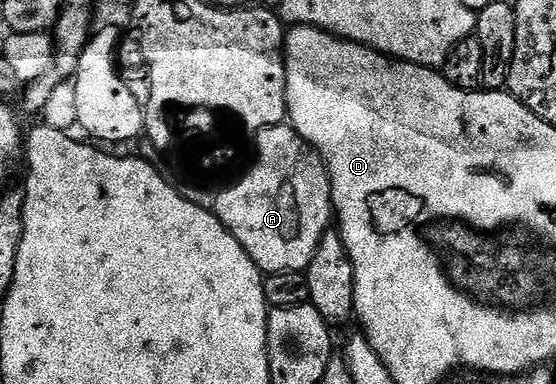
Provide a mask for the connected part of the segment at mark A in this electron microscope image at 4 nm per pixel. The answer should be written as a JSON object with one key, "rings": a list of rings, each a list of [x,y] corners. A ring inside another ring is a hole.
{"rings":[[[288,123],[257,133],[255,163],[237,183],[222,187],[216,196],[217,217],[265,274],[304,272],[335,216],[323,158]]]}

